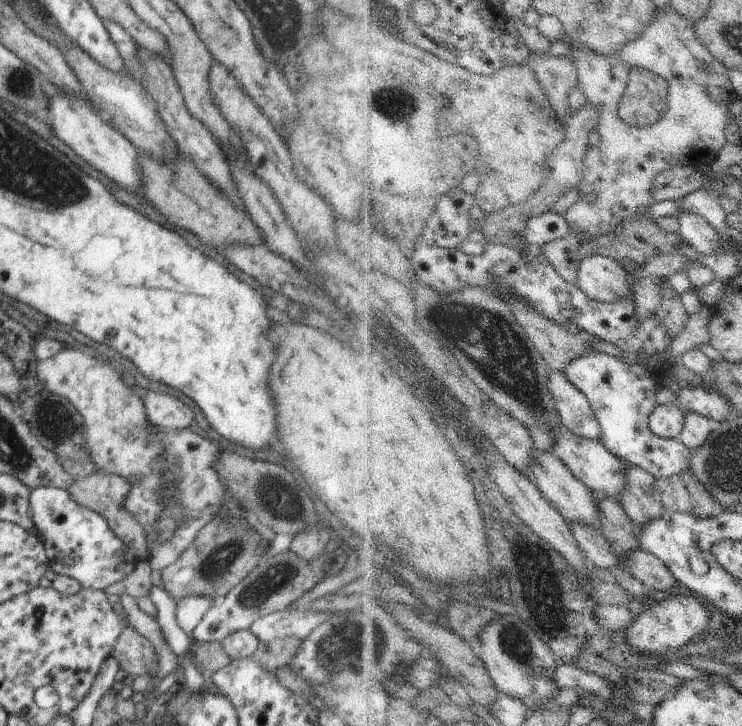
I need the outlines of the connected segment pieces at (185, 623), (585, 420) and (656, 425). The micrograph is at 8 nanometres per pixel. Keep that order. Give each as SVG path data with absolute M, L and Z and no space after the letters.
M196 594L176 600L176 623L185 633L190 634L214 602L216 600L212 596L198 596Z
M551 370L550 390L556 399L556 408L562 415L563 422L576 434L600 441L602 426L590 398L578 386L572 384L566 372Z
M678 402L659 405L651 416L654 434L667 439L678 438L686 428L688 413Z

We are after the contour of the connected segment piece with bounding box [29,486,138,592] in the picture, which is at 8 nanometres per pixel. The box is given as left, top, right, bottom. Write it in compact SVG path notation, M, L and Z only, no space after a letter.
M45 486L31 489L29 512L34 527L44 540L49 568L58 575L76 579L83 588L114 590L116 584L137 566L138 558L112 532L106 519L97 511L78 504L67 489Z

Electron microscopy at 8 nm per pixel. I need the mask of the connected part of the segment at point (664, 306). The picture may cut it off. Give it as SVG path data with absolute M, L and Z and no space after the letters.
M664 282L664 300L655 316L658 322L668 326L670 336L674 338L680 332L684 332L686 324L690 322L691 314L686 310L682 296L673 290L670 283Z

